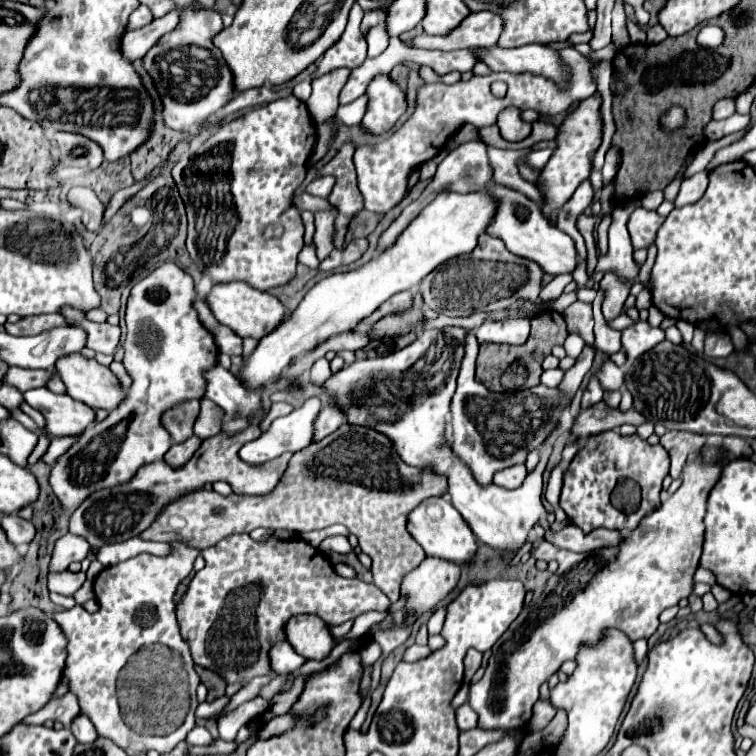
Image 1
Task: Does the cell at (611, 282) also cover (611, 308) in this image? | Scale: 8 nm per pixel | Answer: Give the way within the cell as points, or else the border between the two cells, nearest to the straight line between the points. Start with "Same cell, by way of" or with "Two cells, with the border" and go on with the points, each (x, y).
Same cell, by way of (615, 294)

